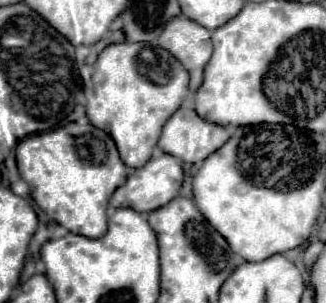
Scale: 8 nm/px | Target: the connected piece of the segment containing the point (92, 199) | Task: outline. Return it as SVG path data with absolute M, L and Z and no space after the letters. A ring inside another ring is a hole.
M58 128L52 132L32 134L18 142L16 162L18 162L20 176L30 186L32 200L38 204L38 208L42 208L48 214L50 220L58 222L72 234L80 234L86 238L100 238L106 234L108 200L114 194L114 190L126 182L126 166L118 156L114 140L106 132L98 130L98 136L94 134L74 136L66 128Z

